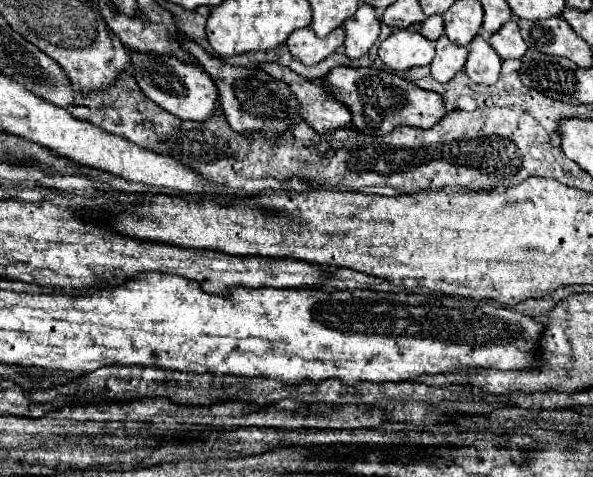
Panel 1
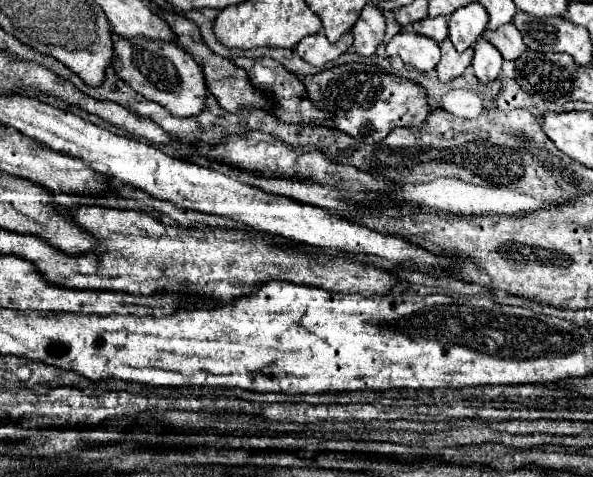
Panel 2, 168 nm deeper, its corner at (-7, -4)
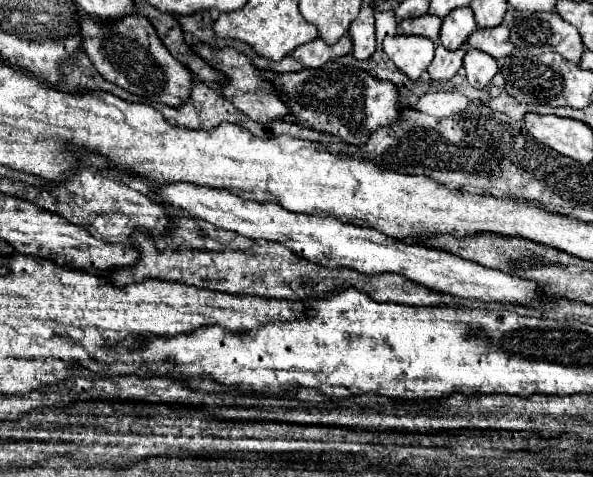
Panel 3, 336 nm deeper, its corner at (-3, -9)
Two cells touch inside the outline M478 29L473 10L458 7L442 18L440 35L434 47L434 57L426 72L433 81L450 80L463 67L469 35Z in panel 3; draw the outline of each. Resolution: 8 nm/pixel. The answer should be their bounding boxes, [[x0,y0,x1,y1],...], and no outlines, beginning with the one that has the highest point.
[[438,6,478,51],[426,42,468,81]]

